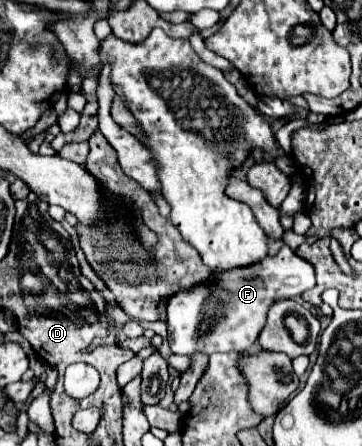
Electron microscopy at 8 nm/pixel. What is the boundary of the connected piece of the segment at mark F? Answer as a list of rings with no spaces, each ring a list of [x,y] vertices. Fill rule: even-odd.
[[[287,244],[277,256],[267,256],[255,266],[231,272],[217,272],[215,286],[203,284],[179,292],[169,300],[167,326],[169,346],[173,354],[191,356],[193,352],[241,352],[251,350],[265,326],[267,310],[275,300],[285,300],[303,294],[315,286],[315,270],[303,262]],[[219,310],[219,314],[215,314]]]

